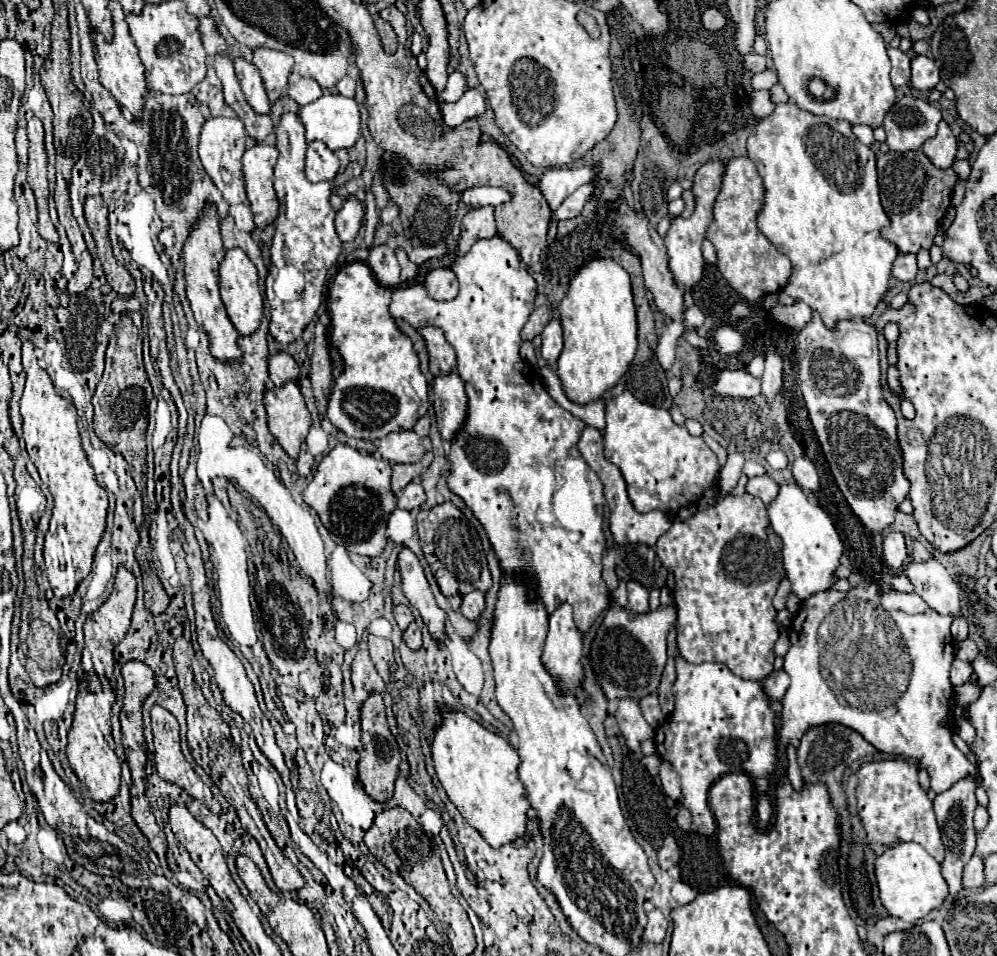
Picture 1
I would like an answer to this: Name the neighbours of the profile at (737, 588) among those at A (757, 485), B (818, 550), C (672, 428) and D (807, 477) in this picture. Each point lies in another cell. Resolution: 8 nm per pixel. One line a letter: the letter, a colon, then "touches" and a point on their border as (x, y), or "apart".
A: touches (758, 497)
B: touches (780, 541)
C: touches (699, 511)
D: apart

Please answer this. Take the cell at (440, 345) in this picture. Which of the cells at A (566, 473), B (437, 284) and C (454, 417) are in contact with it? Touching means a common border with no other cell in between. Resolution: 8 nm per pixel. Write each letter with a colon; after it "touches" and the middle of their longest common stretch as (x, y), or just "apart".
A: touches (445, 340)
B: apart
C: touches (444, 374)

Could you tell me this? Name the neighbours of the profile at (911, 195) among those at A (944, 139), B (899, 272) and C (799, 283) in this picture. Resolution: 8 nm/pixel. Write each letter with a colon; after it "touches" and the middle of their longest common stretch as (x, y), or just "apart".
A: touches (932, 162)
B: touches (907, 253)
C: touches (883, 209)

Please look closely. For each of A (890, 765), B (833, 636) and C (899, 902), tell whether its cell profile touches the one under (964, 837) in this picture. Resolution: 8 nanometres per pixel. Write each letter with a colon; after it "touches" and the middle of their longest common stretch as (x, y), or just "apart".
A: touches (939, 832)
B: touches (956, 782)
C: touches (944, 879)

